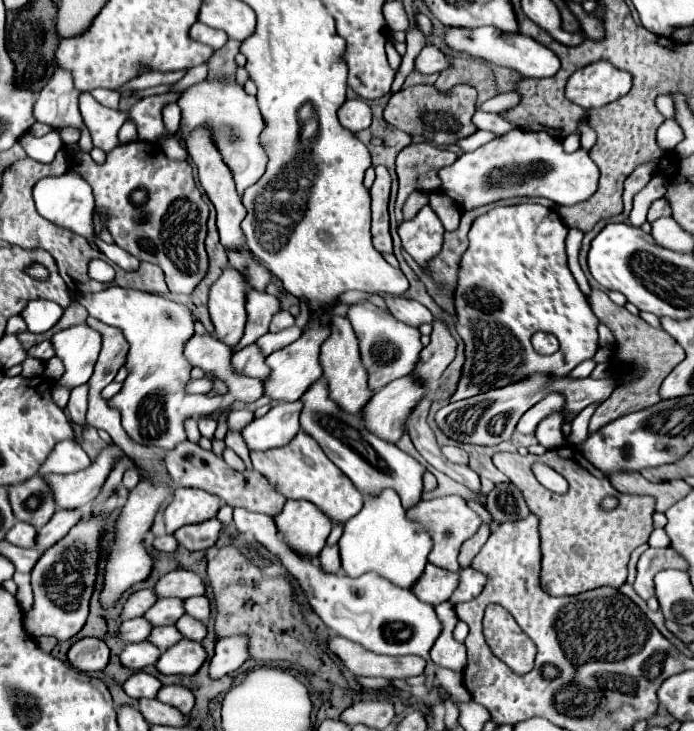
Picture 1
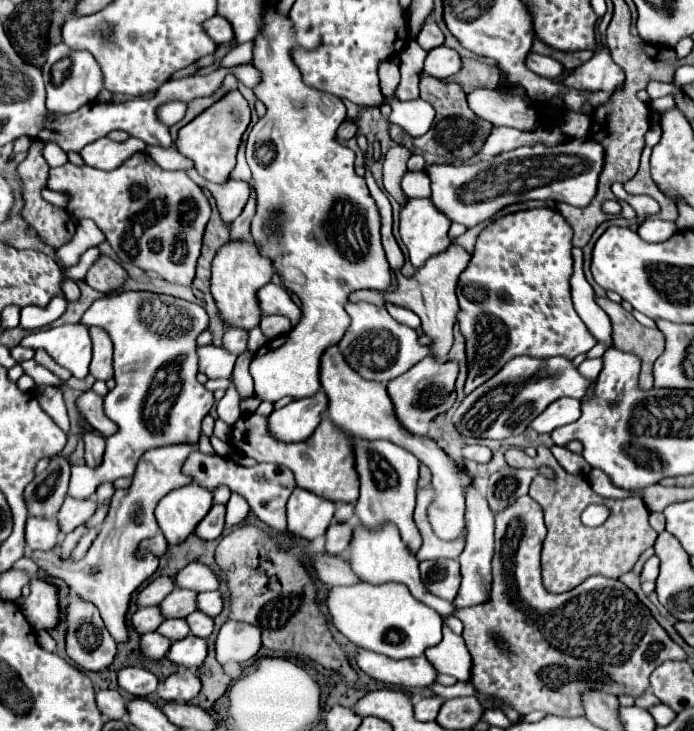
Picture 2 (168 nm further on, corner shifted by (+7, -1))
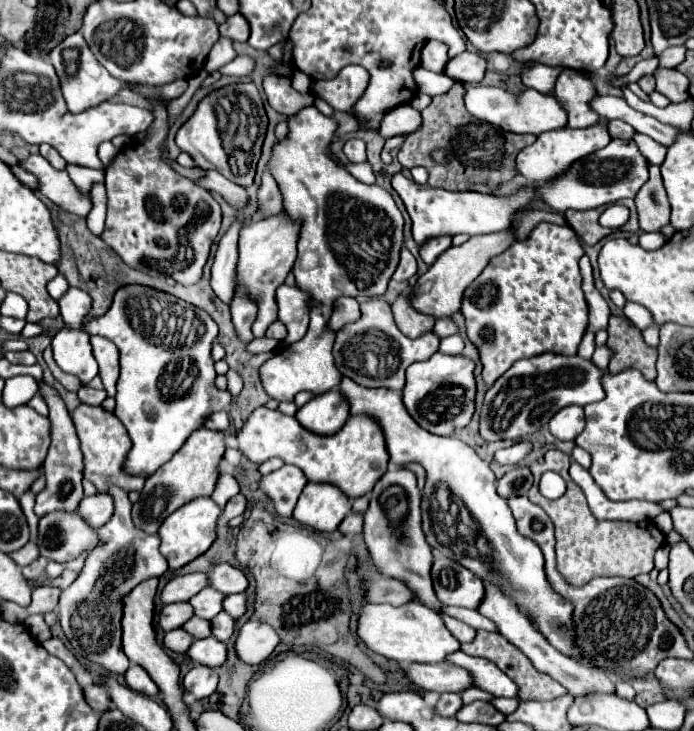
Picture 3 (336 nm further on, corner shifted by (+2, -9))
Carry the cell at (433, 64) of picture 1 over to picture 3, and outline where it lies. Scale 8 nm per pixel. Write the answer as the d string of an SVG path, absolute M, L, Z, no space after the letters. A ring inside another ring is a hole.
M462 52L454 58L448 60L448 64L444 66L444 74L452 80L458 82L468 82L468 84L476 84L484 78L486 72L486 62L480 54L474 52Z

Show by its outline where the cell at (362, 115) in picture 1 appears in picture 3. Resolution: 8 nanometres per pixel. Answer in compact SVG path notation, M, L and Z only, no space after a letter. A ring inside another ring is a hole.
M350 138L344 142L344 154L350 162L366 162L366 144L358 138Z

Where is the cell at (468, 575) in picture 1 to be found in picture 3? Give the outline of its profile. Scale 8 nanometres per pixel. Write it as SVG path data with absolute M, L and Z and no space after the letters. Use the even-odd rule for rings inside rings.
M484 580L484 598L482 598L480 606L478 606L478 612L482 616L486 616L488 620L492 620L504 638L514 642L532 660L532 664L540 672L546 672L556 682L560 682L568 690L568 694L572 694L574 698L578 698L578 696L592 696L592 694L598 694L598 692L602 692L602 694L614 694L616 692L614 690L614 682L610 680L608 674L604 674L602 670L584 666L584 664L576 662L574 658L568 658L562 652L558 652L554 646L550 646L550 642L532 626L532 622L524 614L520 614L516 604L500 590L500 586Z

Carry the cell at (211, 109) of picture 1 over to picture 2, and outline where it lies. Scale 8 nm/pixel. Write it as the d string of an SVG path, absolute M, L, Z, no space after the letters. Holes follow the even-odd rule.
M195 168L186 171L187 175L198 185L204 187L213 194L217 208L221 212L223 224L231 224L243 210L251 188L247 182L225 182L225 184L214 184L198 174Z

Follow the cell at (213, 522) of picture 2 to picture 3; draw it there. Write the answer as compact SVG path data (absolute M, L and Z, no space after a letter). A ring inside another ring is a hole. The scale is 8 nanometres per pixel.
M242 494L234 496L234 498L232 498L232 500L230 500L230 502L224 506L222 516L220 516L220 520L218 520L218 526L228 524L232 518L236 518L236 516L244 514L244 510L246 510L246 498L244 498Z

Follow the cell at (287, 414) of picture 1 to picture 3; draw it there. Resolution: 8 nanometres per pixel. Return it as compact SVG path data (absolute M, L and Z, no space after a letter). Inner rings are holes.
M338 388L314 396L296 412L296 420L300 422L300 426L318 436L336 434L336 430L344 426L348 416L350 416L348 402L344 400Z

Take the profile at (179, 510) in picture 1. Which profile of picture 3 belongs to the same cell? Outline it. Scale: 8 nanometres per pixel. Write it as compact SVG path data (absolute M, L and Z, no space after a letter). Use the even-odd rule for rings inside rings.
M204 496L204 498L194 498L194 500L186 502L184 506L180 506L176 512L172 512L166 518L166 522L158 530L158 536L162 540L160 552L168 560L172 570L182 568L184 564L188 564L190 560L194 560L196 556L204 554L210 548L210 544L216 538L214 530L216 530L216 520L218 520L220 512L222 512L220 506L212 498Z

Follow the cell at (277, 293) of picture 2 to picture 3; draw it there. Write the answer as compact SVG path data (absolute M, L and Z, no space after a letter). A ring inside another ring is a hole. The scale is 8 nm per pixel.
M282 284L276 290L276 304L278 304L278 320L286 326L287 336L283 343L294 344L304 338L308 330L308 294L304 294L296 286Z

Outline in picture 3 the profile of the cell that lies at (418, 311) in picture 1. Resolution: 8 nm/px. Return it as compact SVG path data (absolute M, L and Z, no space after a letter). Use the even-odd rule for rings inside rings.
M400 294L396 298L396 302L392 304L392 312L394 312L396 326L408 338L418 338L434 328L434 318L428 318L424 314L416 314L416 310L412 310L408 306L408 300L404 294Z

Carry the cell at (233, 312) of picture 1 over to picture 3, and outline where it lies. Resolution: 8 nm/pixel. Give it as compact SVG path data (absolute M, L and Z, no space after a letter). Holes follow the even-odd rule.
M278 214L276 218L264 218L252 222L240 230L238 242L238 264L236 264L236 282L246 282L246 294L258 306L258 318L252 326L256 338L264 336L266 328L276 320L276 288L286 280L288 272L296 260L296 240L298 240L298 224Z

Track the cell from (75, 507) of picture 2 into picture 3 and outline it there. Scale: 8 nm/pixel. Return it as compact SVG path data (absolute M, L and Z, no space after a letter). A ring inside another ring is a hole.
M96 494L90 498L82 498L80 506L78 506L78 514L92 526L92 528L100 528L104 526L104 522L108 522L108 518L112 516L112 498L108 494Z

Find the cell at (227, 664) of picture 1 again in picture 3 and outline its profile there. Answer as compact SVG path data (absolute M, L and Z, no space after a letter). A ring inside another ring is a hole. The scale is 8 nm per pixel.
M252 618L240 628L234 648L236 648L236 656L242 662L260 664L274 652L278 642L280 640L276 638L276 632L268 624L256 622Z

